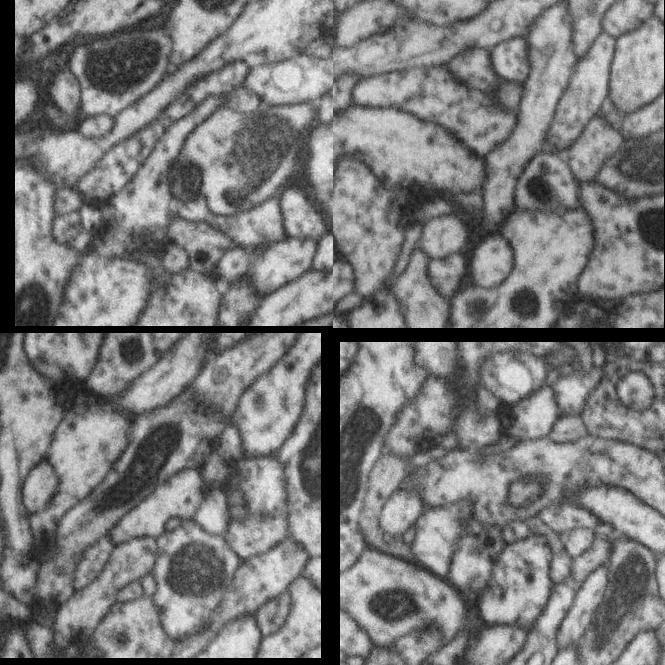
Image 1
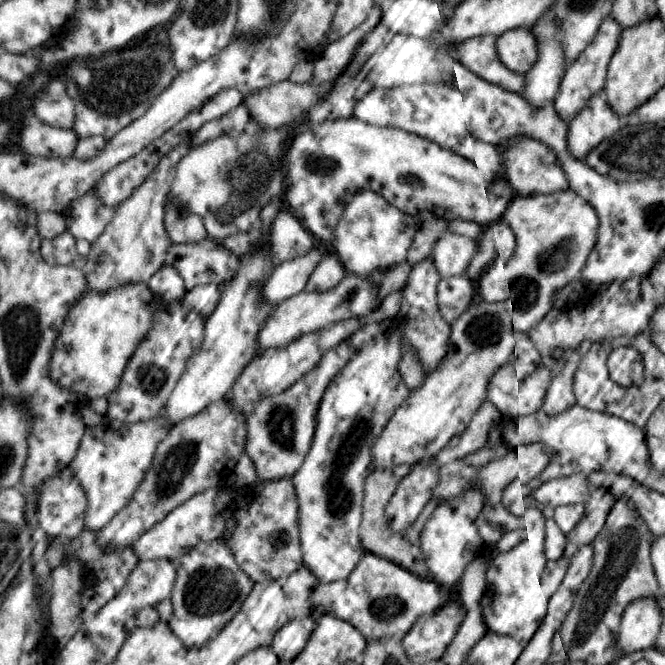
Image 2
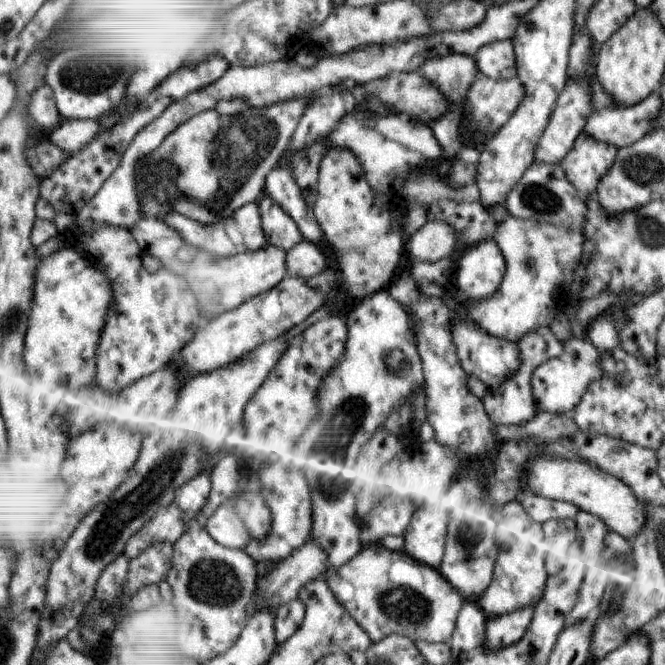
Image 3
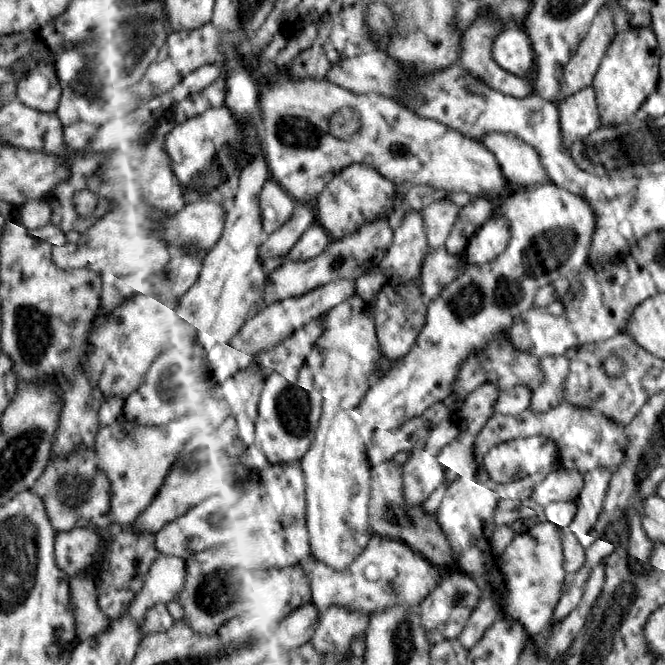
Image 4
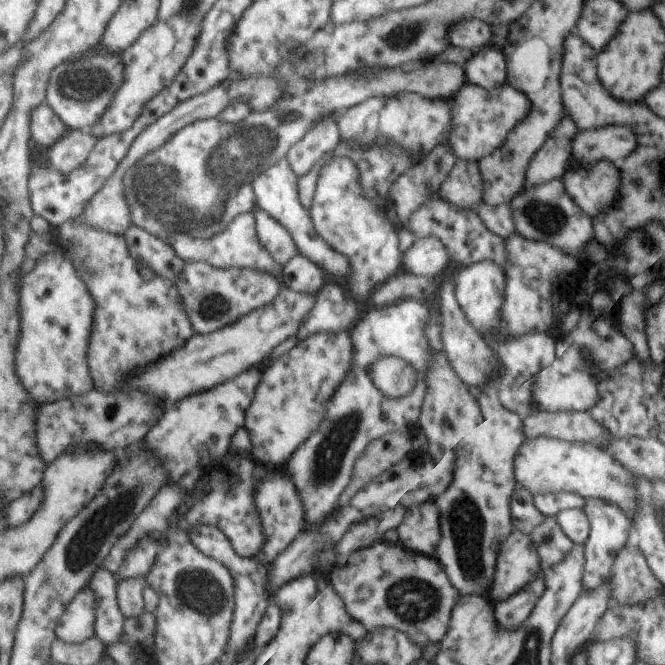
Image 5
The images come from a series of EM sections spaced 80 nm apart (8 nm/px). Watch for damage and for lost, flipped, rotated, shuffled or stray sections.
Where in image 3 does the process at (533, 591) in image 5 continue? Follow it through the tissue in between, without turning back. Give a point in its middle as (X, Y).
(503, 631)

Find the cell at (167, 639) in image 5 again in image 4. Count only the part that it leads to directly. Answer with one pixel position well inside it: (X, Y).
(220, 587)

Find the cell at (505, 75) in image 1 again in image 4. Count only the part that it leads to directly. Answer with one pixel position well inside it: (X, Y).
(513, 51)

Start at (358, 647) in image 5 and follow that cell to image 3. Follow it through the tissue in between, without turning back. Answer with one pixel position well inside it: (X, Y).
(400, 651)

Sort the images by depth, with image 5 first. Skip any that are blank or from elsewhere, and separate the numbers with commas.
5, 3, 1, 2, 4

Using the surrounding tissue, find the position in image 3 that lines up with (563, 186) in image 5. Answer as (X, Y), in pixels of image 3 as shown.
(564, 175)

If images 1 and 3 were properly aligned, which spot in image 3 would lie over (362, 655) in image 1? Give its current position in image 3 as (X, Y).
(362, 648)

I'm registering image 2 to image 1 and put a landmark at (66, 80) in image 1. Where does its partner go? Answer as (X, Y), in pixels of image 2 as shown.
(55, 102)

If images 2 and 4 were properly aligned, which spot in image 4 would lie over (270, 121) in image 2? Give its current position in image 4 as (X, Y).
(251, 90)

